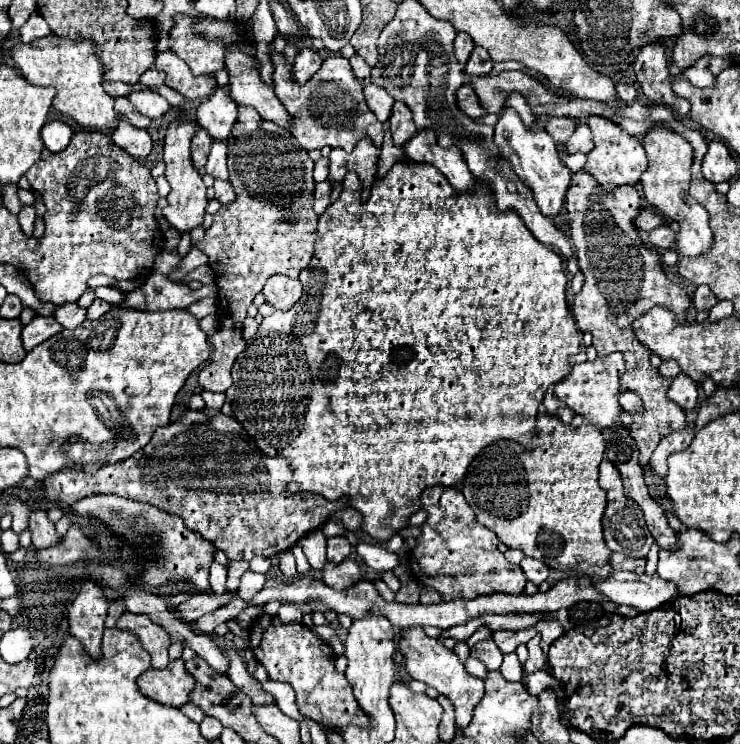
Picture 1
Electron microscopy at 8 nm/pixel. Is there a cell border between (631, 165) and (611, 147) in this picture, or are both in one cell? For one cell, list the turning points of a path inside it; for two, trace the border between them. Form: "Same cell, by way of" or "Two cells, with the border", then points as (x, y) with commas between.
Same cell, by way of (620, 156)

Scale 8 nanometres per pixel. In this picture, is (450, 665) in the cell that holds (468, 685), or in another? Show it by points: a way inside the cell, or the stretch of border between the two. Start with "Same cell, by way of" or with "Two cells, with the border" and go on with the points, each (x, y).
Same cell, by way of (456, 677)

